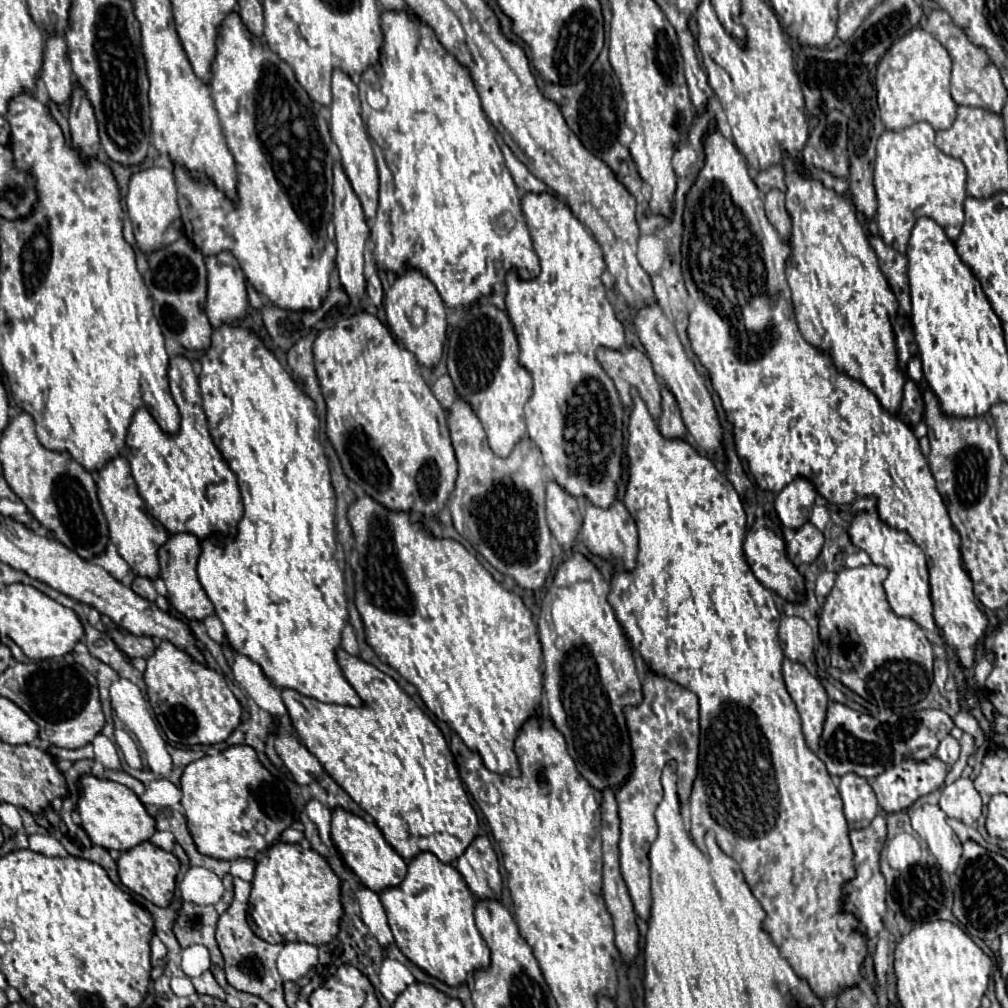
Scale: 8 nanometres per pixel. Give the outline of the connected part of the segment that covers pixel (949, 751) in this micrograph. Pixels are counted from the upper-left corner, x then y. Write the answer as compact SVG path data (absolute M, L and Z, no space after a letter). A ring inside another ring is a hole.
M948 734L948 736L940 742L936 756L938 756L944 764L950 764L950 766L952 766L952 764L958 760L958 756L960 756L960 744L958 744L958 740Z

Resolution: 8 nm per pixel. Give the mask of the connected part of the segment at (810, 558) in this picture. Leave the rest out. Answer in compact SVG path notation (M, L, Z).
M806 522L806 526L802 526L800 530L796 530L794 538L788 544L788 558L792 560L794 566L802 566L802 564L812 564L824 544L824 536L820 530L816 530L810 522Z

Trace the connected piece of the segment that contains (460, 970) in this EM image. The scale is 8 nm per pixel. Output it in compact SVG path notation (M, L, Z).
M422 852L414 860L408 862L408 874L406 874L404 882L400 886L384 890L380 894L380 900L388 914L388 926L394 934L396 946L410 962L414 962L426 974L438 978L440 982L444 982L448 986L460 986L460 984L470 982L472 970L484 970L484 966L488 966L490 950L474 924L474 898L472 898L464 878L460 876L460 872L454 866L440 862L430 852Z

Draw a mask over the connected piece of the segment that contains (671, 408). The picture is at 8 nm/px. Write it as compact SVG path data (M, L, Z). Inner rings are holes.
M662 388L662 418L660 418L660 434L664 438L686 438L688 430L682 422L678 404L668 388Z

